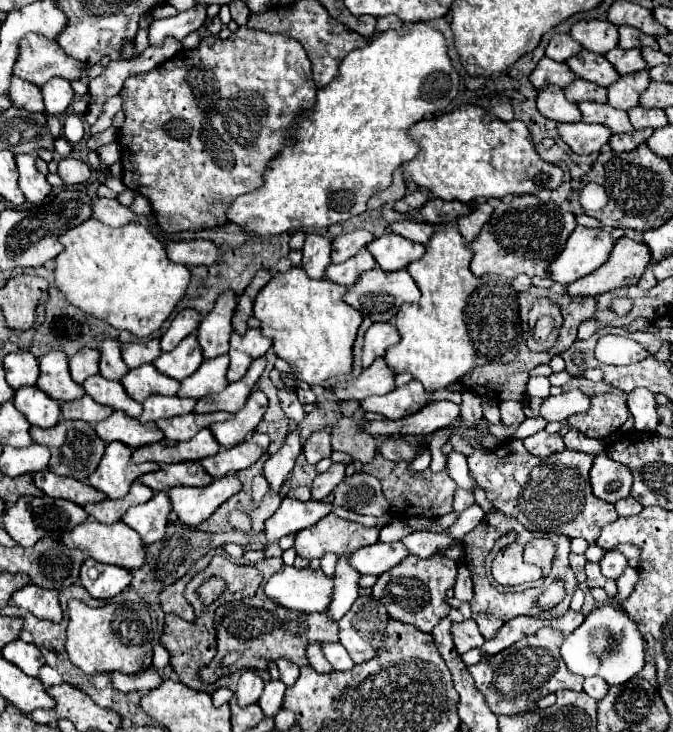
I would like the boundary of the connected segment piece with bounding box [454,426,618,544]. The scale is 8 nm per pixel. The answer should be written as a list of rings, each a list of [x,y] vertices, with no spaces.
[[[460,426],[454,434],[464,436],[474,452],[468,456],[470,474],[476,478],[480,488],[486,492],[492,506],[516,518],[526,526],[526,530],[538,530],[548,534],[564,534],[568,538],[582,536],[588,544],[594,544],[602,526],[614,522],[618,518],[614,504],[608,504],[592,494],[588,486],[588,470],[592,466],[592,454],[564,450],[554,452],[550,458],[536,458],[528,450],[524,450],[522,440],[506,440],[498,444],[494,450],[482,446],[482,442],[474,436],[474,428]]]

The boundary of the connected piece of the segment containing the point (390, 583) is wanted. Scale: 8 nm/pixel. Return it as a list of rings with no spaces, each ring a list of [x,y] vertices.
[[[438,554],[430,558],[406,556],[398,566],[378,576],[378,582],[372,588],[372,596],[386,606],[390,618],[404,624],[414,624],[422,632],[432,632],[432,628],[450,612],[450,606],[446,604],[446,590],[456,584],[456,574],[458,566],[450,558]]]

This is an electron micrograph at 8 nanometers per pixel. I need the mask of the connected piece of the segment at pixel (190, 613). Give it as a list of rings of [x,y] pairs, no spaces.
[[[194,570],[188,572],[186,576],[182,576],[178,582],[174,582],[172,586],[168,586],[166,590],[162,590],[160,594],[160,604],[162,604],[162,610],[166,614],[176,614],[176,616],[182,616],[182,620],[188,620],[188,622],[194,622],[196,620],[196,614],[194,614],[194,608],[190,606],[190,602],[186,602],[184,598],[184,588],[188,584],[188,580],[194,576]]]

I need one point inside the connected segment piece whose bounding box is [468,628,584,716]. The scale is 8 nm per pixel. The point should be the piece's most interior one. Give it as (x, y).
(512, 682)

